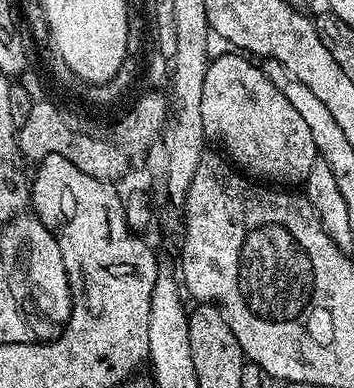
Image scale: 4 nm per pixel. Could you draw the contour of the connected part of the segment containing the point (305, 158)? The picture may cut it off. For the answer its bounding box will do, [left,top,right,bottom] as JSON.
[200,53,320,185]

